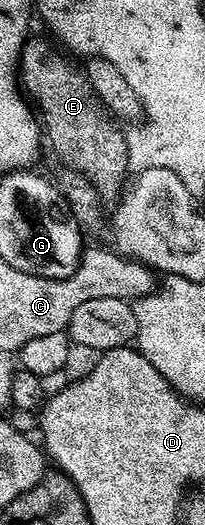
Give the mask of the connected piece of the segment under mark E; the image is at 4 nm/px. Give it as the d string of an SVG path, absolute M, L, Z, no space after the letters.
M27 40L22 47L20 58L20 81L27 94L34 93L33 100L38 100L37 108L42 108L41 116L46 116L44 137L50 140L55 153L70 167L86 174L91 186L100 189L102 185L110 185L121 181L126 173L126 164L131 164L130 143L127 134L122 134L123 126L107 112L98 100L96 91L86 74L85 68L73 56L67 55L61 48L53 49L46 41Z

